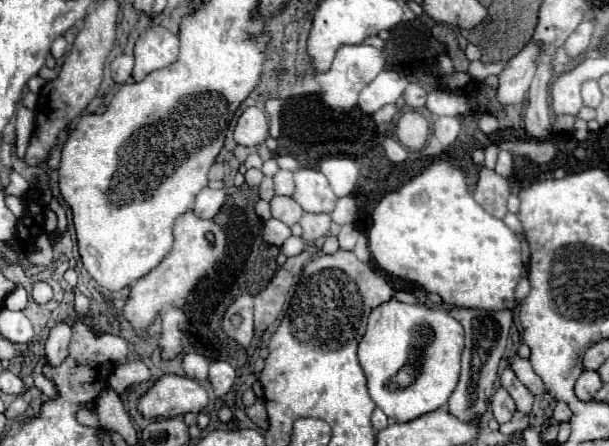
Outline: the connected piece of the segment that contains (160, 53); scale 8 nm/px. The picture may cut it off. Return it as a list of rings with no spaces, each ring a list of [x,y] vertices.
[[[151,25],[135,45],[133,79],[141,81],[155,69],[163,69],[177,59],[179,39],[165,27]]]

